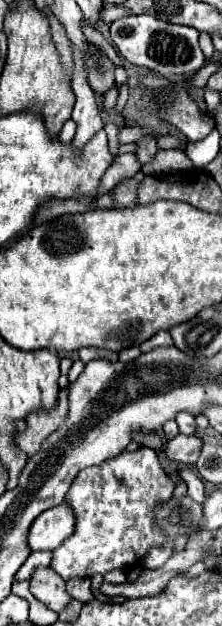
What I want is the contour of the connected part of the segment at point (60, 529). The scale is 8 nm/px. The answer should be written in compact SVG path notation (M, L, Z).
M56 505L34 519L28 529L28 545L32 551L52 551L74 531L74 519L68 505Z

